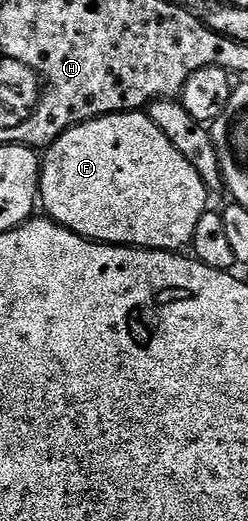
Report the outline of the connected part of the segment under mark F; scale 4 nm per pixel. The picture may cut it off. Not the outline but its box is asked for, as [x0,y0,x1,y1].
[40,110,208,252]

